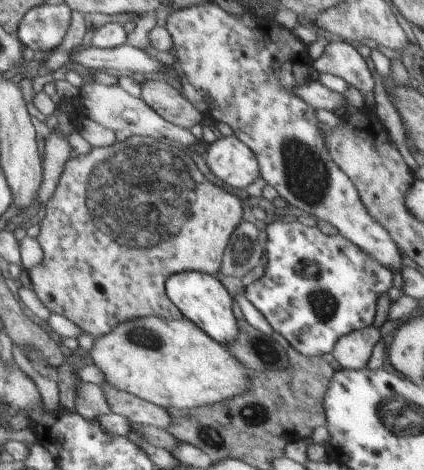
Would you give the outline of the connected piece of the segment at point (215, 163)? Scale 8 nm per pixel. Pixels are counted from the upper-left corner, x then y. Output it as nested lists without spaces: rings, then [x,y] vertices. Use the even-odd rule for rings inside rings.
[[[237,135],[220,136],[205,154],[212,174],[233,188],[247,188],[260,176],[260,166],[253,151]]]

